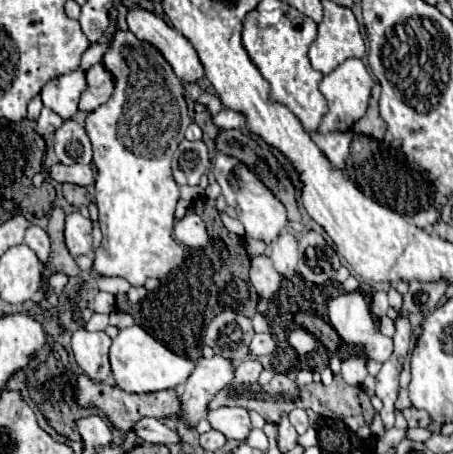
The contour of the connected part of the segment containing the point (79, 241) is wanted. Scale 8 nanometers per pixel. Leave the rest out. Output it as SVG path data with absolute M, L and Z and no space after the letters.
M77 210L65 218L65 242L71 256L91 252L91 220L83 218Z

